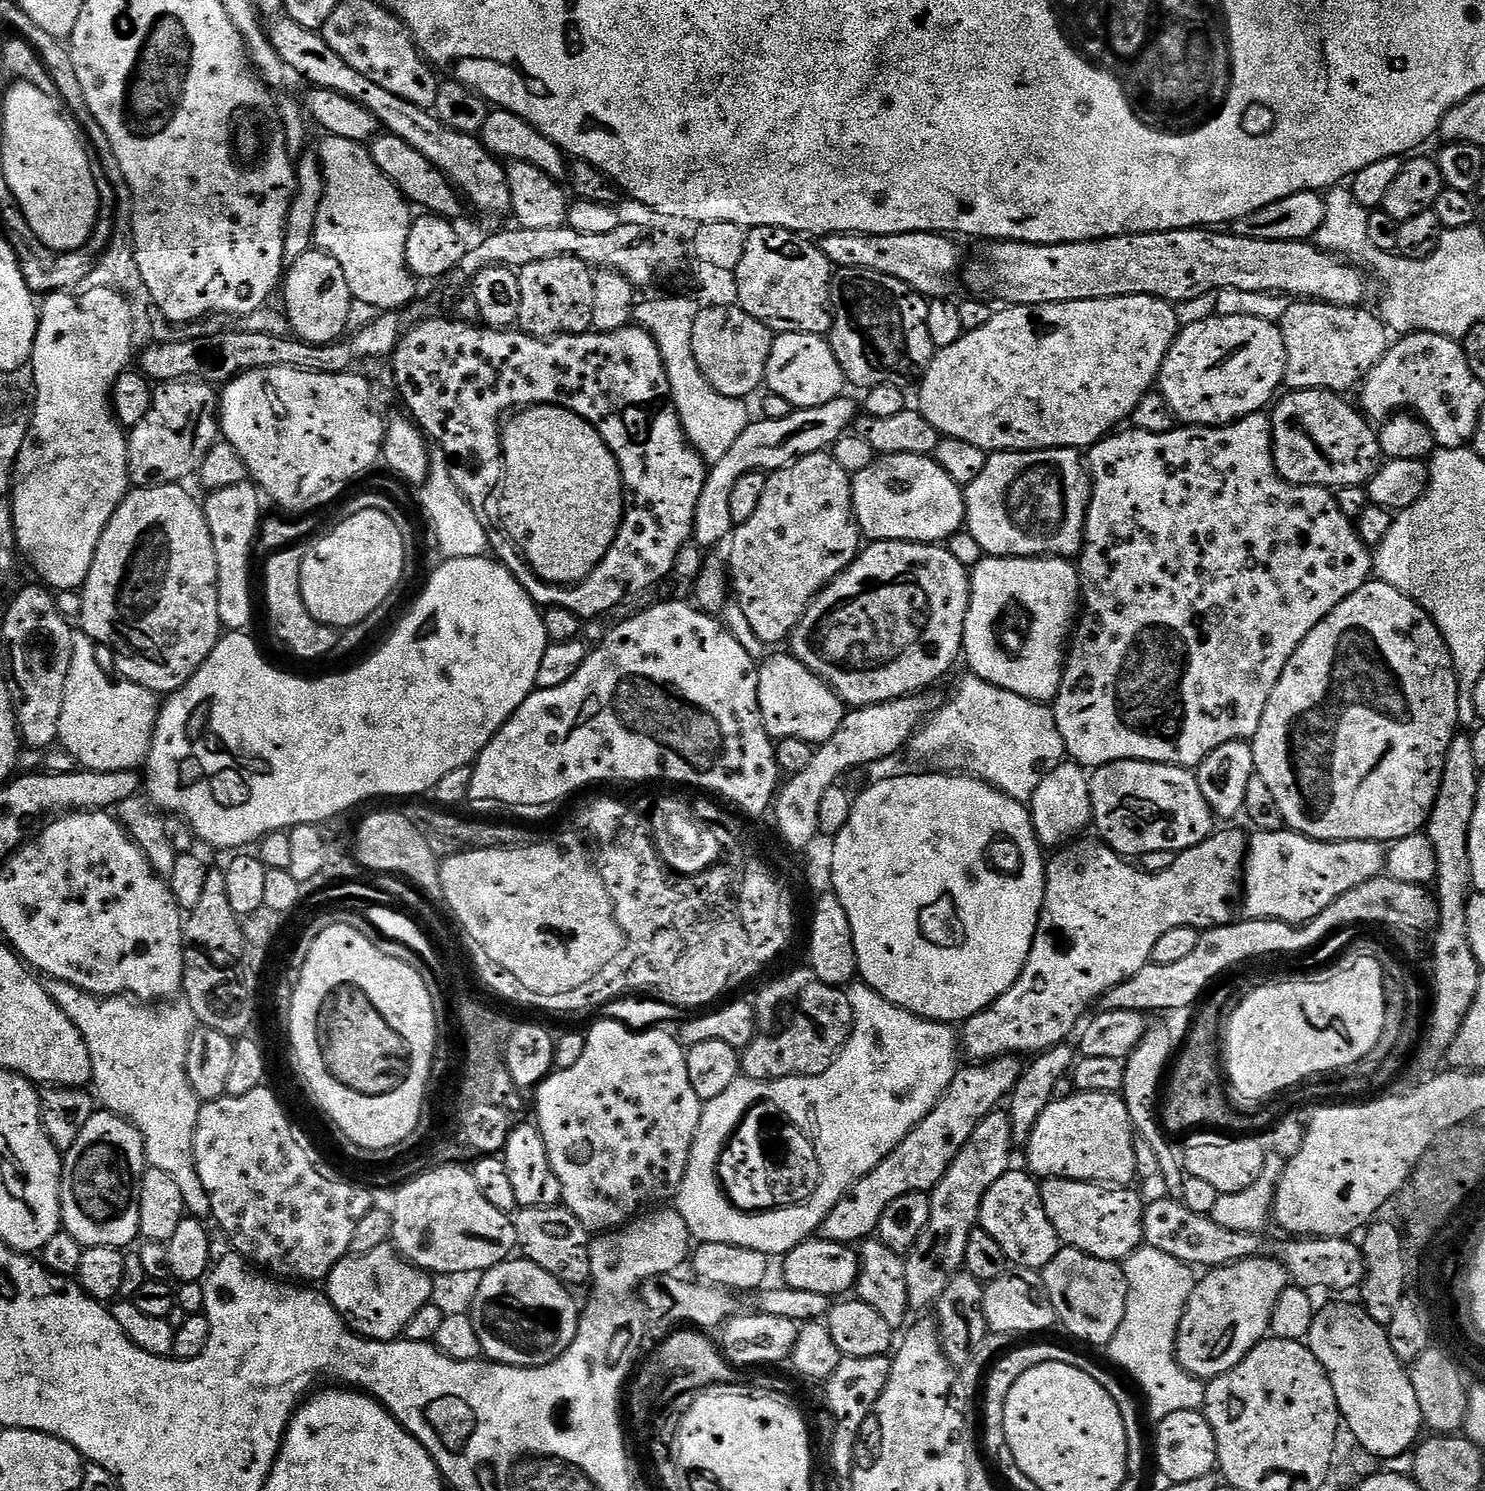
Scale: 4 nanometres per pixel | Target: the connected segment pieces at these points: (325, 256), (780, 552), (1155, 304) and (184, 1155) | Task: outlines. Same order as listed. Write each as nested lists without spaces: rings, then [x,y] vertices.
[[[309,250],[302,254],[293,264],[287,265],[282,277],[282,293],[284,292],[284,312],[288,315],[288,324],[293,333],[307,344],[333,344],[349,331],[348,319],[352,316],[354,301],[350,286],[346,286],[346,274],[342,274],[342,266],[328,252]]]
[[[827,451],[815,452],[809,456],[804,456],[801,460],[796,460],[793,464],[788,464],[785,468],[780,468],[777,472],[771,473],[766,479],[766,490],[762,490],[762,502],[758,502],[758,510],[750,514],[746,522],[735,525],[731,529],[730,539],[727,541],[728,560],[726,568],[730,573],[730,588],[734,593],[734,600],[740,603],[740,612],[744,615],[744,620],[748,623],[748,628],[764,644],[780,644],[789,639],[793,630],[798,626],[802,614],[810,606],[810,602],[815,598],[825,586],[838,574],[842,574],[854,563],[857,556],[862,551],[862,533],[856,525],[856,517],[852,510],[852,476],[834,462],[834,458]]]
[[[1133,296],[1131,298],[1121,298],[1115,300],[1114,298],[1106,298],[1105,300],[1079,300],[1078,302],[1058,302],[1057,304],[1013,304],[1011,306],[1004,306],[993,311],[990,322],[986,322],[986,326],[978,326],[978,330],[973,332],[965,332],[962,338],[958,338],[958,342],[954,342],[954,346],[946,346],[939,349],[933,355],[930,366],[924,372],[922,379],[919,381],[920,387],[920,404],[918,404],[918,411],[930,422],[930,426],[934,426],[941,434],[941,437],[949,436],[950,438],[958,438],[962,442],[970,442],[970,446],[978,446],[986,453],[993,452],[1035,452],[1037,448],[1074,448],[1077,450],[1087,450],[1092,445],[1103,440],[1105,436],[1109,435],[1117,427],[1115,426],[1119,420],[1127,421],[1131,417],[1134,406],[1138,402],[1142,402],[1142,398],[1148,392],[1153,391],[1154,385],[1160,379],[1160,367],[1166,358],[1166,354],[1170,350],[1170,346],[1176,340],[1176,333],[1180,331],[1181,325],[1176,317],[1176,309],[1167,300],[1160,300],[1157,296]]]
[[[48,980],[46,987],[58,1010],[62,1010],[62,1014],[66,1014],[66,1018],[70,1018],[74,1026],[78,1026],[86,1042],[86,1050],[90,1050],[91,1087],[99,1107],[105,1112],[121,1116],[123,1120],[129,1120],[139,1130],[144,1139],[145,1161],[174,1178],[176,1185],[182,1189],[182,1202],[189,1217],[207,1221],[212,1215],[210,1194],[206,1194],[206,1186],[202,1186],[202,1178],[198,1178],[194,1158],[194,1134],[202,1101],[196,1097],[186,1078],[186,1050],[198,1027],[192,1007],[186,1002],[164,1002],[156,1007],[123,996],[101,998],[61,980]]]

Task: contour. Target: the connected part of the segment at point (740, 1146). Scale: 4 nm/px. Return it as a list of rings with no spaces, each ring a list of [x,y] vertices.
[[[774,1092],[770,1096],[760,1096],[752,1100],[732,1130],[724,1136],[720,1150],[716,1154],[716,1160],[712,1162],[712,1178],[714,1184],[722,1196],[722,1200],[740,1216],[744,1218],[762,1218],[770,1214],[780,1214],[780,1212],[790,1212],[790,1210],[800,1210],[806,1208],[808,1202],[816,1196],[816,1192],[822,1186],[824,1170],[816,1146],[816,1138],[812,1130],[808,1132],[804,1126],[800,1126],[790,1114],[786,1114],[780,1108],[780,1102],[776,1102]]]

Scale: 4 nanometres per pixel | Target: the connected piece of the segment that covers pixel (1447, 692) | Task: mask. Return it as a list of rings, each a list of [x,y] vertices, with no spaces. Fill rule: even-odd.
[[[1375,578],[1369,579],[1368,583],[1358,590],[1354,590],[1354,594],[1350,594],[1350,598],[1346,598],[1338,606],[1334,606],[1334,610],[1330,610],[1330,614],[1326,614],[1326,618],[1322,618],[1322,622],[1318,622],[1318,626],[1314,626],[1314,630],[1310,630],[1310,634],[1306,634],[1306,638],[1298,646],[1298,650],[1294,650],[1290,662],[1286,662],[1286,670],[1282,670],[1282,678],[1278,678],[1278,686],[1274,686],[1274,694],[1270,694],[1270,702],[1266,702],[1266,710],[1262,710],[1262,722],[1258,726],[1256,735],[1250,741],[1254,750],[1256,775],[1262,778],[1262,782],[1266,782],[1266,786],[1270,786],[1270,791],[1273,792],[1274,798],[1278,802],[1278,810],[1282,810],[1284,823],[1293,832],[1301,832],[1303,836],[1309,836],[1311,840],[1378,840],[1381,842],[1401,840],[1410,834],[1421,831],[1428,823],[1428,816],[1432,812],[1436,795],[1440,789],[1444,756],[1448,752],[1452,737],[1457,735],[1458,732],[1456,723],[1460,720],[1460,699],[1462,699],[1462,693],[1460,683],[1456,681],[1456,665],[1453,664],[1450,658],[1450,650],[1446,646],[1438,626],[1426,614],[1426,610],[1422,610],[1406,594],[1394,590],[1394,586]]]

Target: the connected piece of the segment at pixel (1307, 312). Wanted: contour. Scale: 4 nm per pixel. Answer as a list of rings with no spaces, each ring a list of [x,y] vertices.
[[[1292,302],[1286,314],[1278,322],[1282,342],[1286,342],[1286,374],[1284,384],[1289,389],[1322,388],[1325,392],[1348,394],[1363,381],[1368,372],[1383,358],[1390,347],[1389,329],[1375,311],[1367,312],[1367,307],[1347,308],[1323,302]]]

